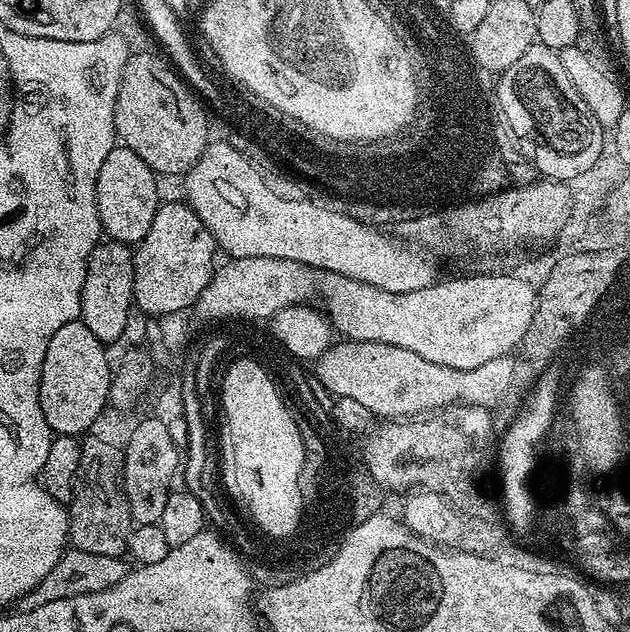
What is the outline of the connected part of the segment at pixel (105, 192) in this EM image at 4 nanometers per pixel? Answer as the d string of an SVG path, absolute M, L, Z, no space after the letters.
M117 146L110 150L110 154L106 154L102 170L98 170L96 201L100 227L107 239L116 240L121 246L135 246L142 238L146 238L146 230L150 230L150 222L154 222L154 214L162 203L156 181L157 174L134 150Z

